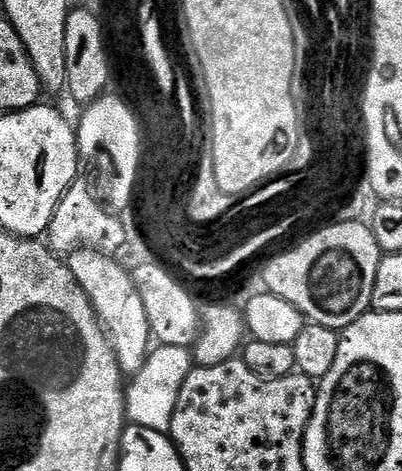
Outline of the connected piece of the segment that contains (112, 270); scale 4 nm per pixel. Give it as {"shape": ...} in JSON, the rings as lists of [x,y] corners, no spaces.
{"shape":[[[78,249],[66,255],[65,263],[75,277],[76,284],[82,288],[90,309],[103,321],[102,329],[111,339],[111,346],[124,375],[134,376],[141,372],[147,356],[153,349],[153,335],[149,326],[149,316],[145,314],[145,303],[130,269],[126,270],[110,254],[102,254],[91,249]]]}

